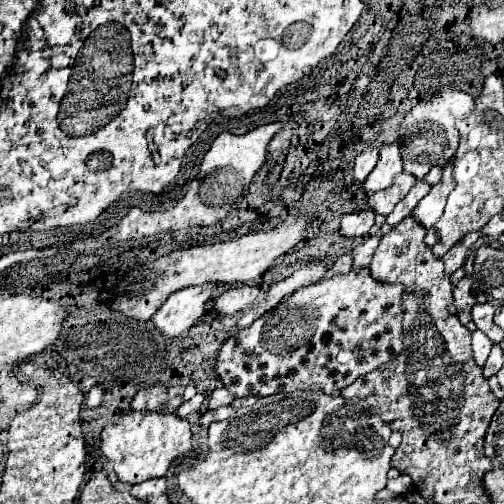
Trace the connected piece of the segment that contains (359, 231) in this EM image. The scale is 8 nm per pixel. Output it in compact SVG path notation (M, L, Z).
M362 210L354 214L346 214L342 218L342 228L340 232L344 236L364 236L368 230L374 226L374 210Z

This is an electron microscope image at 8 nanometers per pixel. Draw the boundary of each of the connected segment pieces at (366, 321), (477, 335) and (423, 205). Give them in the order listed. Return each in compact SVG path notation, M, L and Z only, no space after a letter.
M368 266L302 286L250 328L226 340L216 372L234 396L272 396L294 390L338 394L362 374L402 354L402 294L402 284L374 280Z
M480 330L472 332L472 350L474 350L474 362L482 368L488 354L490 354L490 348L492 348L492 342L486 334L482 334Z
M454 158L448 162L448 166L444 166L444 170L442 170L442 180L438 182L438 184L434 184L432 186L432 190L430 190L430 194L426 194L424 198L422 198L422 202L414 208L414 212L412 212L412 216L422 224L422 226L426 226L426 228L430 228L430 226L434 226L438 220L440 220L440 216L442 216L442 212L444 212L444 206L446 206L446 200L448 200L448 194L454 190L454 178L452 178L452 162L454 162Z

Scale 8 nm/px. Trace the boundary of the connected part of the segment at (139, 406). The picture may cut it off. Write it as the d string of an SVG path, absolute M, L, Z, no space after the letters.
M150 386L142 388L130 402L132 410L138 412L160 412L160 414L174 414L182 404L182 386L166 388L166 386Z

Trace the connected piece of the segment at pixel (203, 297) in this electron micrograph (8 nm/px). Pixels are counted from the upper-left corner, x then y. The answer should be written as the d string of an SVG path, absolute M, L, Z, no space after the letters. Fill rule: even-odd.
M206 282L170 294L166 304L152 316L152 322L164 336L180 336L190 326L194 326L200 316L204 316L206 304L214 296L214 288L214 282Z

